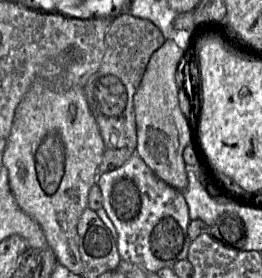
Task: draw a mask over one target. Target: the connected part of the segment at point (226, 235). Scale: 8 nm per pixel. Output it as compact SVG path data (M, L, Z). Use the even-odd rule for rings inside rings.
M231 212L222 214L209 227L209 234L214 241L232 250L241 250L246 241L246 228L242 219Z

